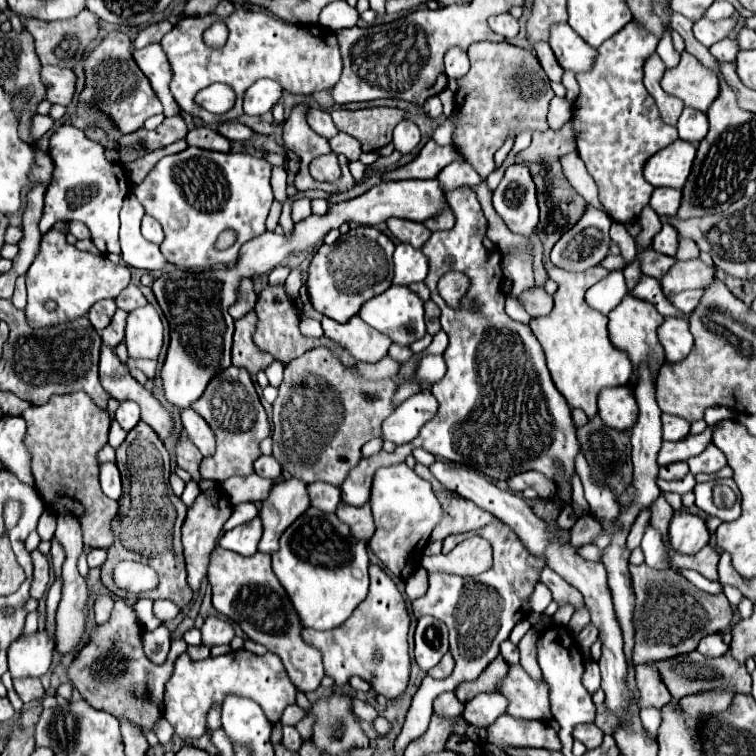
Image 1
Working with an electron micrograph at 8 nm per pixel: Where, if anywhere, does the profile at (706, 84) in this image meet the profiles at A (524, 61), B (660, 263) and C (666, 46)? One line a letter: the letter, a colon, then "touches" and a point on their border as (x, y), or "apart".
A: apart
B: apart
C: touches (676, 64)

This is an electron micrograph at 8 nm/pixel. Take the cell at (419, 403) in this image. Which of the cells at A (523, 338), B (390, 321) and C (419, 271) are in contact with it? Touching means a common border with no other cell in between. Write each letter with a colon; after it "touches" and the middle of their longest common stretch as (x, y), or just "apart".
A: touches (426, 422)
B: apart
C: apart

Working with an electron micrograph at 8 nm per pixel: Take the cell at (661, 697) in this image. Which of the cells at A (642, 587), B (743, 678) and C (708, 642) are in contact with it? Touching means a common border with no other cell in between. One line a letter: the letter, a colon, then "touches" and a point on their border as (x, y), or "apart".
A: touches (643, 662)
B: touches (662, 679)
C: apart

